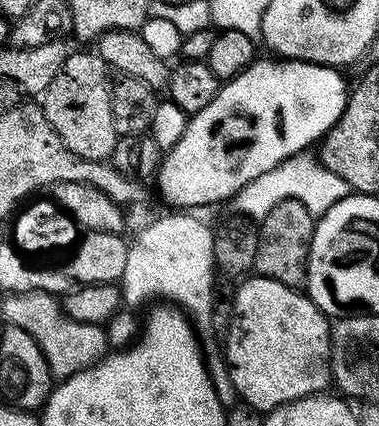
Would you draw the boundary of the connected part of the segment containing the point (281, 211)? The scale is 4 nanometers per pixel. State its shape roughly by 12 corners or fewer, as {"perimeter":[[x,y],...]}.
{"perimeter":[[278,202],[258,224],[254,272],[300,288],[316,222]]}

